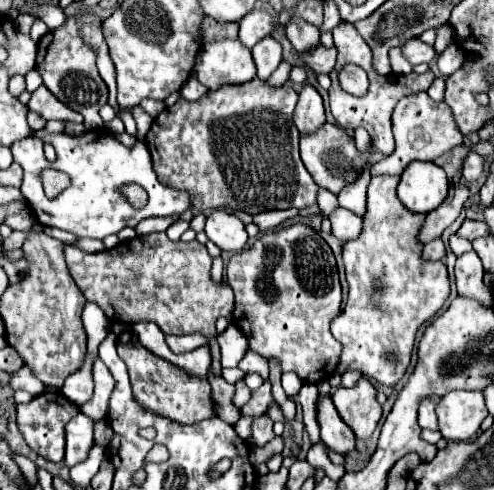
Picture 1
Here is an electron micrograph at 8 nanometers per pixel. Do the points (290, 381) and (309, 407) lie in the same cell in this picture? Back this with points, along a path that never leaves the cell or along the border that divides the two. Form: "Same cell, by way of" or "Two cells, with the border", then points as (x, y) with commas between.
Two cells, with the border (296, 400), (296, 396), (299, 394), (299, 391), (301, 390), (301, 387), (304, 385), (304, 383)

